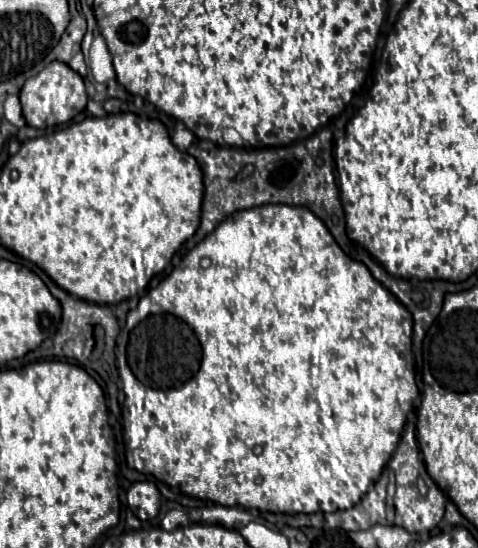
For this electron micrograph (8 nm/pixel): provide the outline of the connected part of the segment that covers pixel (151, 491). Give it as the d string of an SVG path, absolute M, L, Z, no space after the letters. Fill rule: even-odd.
M135 482L127 491L127 504L135 515L146 521L157 516L161 494L152 482Z

